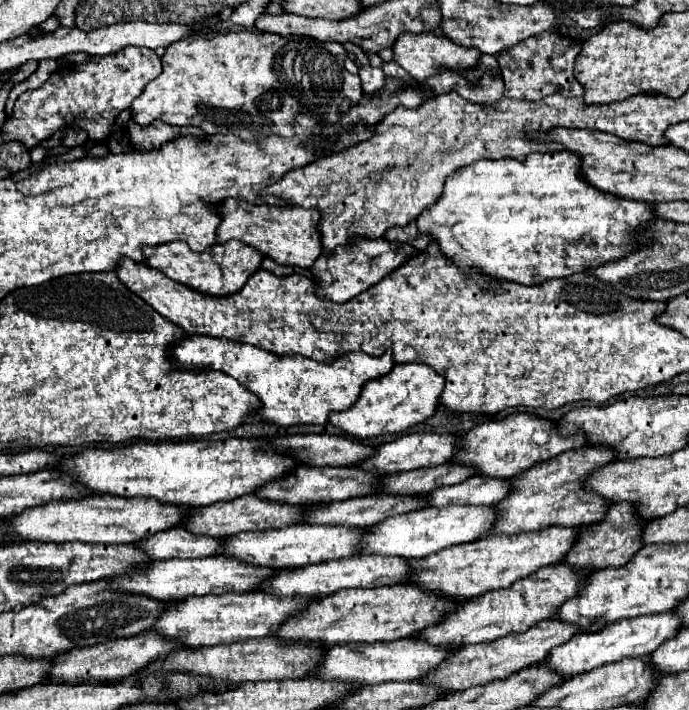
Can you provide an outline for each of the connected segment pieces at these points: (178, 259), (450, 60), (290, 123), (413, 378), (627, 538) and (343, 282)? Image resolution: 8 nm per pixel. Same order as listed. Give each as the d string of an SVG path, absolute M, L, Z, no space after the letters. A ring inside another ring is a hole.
M172 241L166 245L142 247L142 253L146 255L146 263L150 263L150 267L158 267L170 279L178 283L186 283L190 289L198 293L214 295L214 297L228 297L240 291L248 281L248 277L254 271L258 271L264 259L264 255L244 245L242 241L226 241L224 245L212 245L202 253L194 253L184 241Z
M422 33L422 35L400 35L394 43L394 61L404 67L414 79L422 81L430 75L440 73L442 69L452 69L452 71L466 71L470 67L474 67L480 59L480 51L474 47L462 47L458 43L454 43L452 39L448 39L446 35L436 35L436 33Z
M228 31L228 33L218 33L214 37L186 37L182 41L176 41L172 43L170 47L166 47L166 53L162 55L162 75L156 77L154 81L150 81L142 95L138 99L134 99L132 103L132 117L138 121L138 123L152 123L154 119L162 119L170 125L196 125L196 127L202 127L206 133L210 135L236 135L238 139L242 141L258 141L258 139L266 139L270 135L278 135L278 137L284 137L284 139L292 139L296 133L294 133L294 127L296 127L296 117L298 115L308 115L316 121L322 121L322 125L332 125L336 123L342 113L340 113L340 105L348 99L350 105L358 105L364 97L362 93L362 87L360 87L360 77L358 75L350 75L346 69L344 69L344 61L346 61L348 53L346 49L340 45L340 43L318 43L316 39L304 39L304 37L282 37L282 35L274 35L274 33L266 33L266 31Z
M424 363L394 365L390 373L364 385L358 401L350 409L332 413L328 421L356 439L374 439L380 435L402 433L408 427L422 423L436 411L442 383L444 379L436 371L424 367Z
M614 503L608 507L606 517L602 521L580 527L576 541L572 549L566 553L562 563L576 571L598 571L606 567L622 567L642 547L640 527L642 523L634 523L634 515L630 515L630 507L626 507L626 503Z
M355 237L348 241L348 245L334 249L334 255L320 255L316 263L310 267L310 271L318 279L320 285L318 295L322 299L328 299L332 303L346 303L358 293L380 283L386 275L402 267L416 253L418 249L414 249L408 243L390 243L384 237L380 239Z

